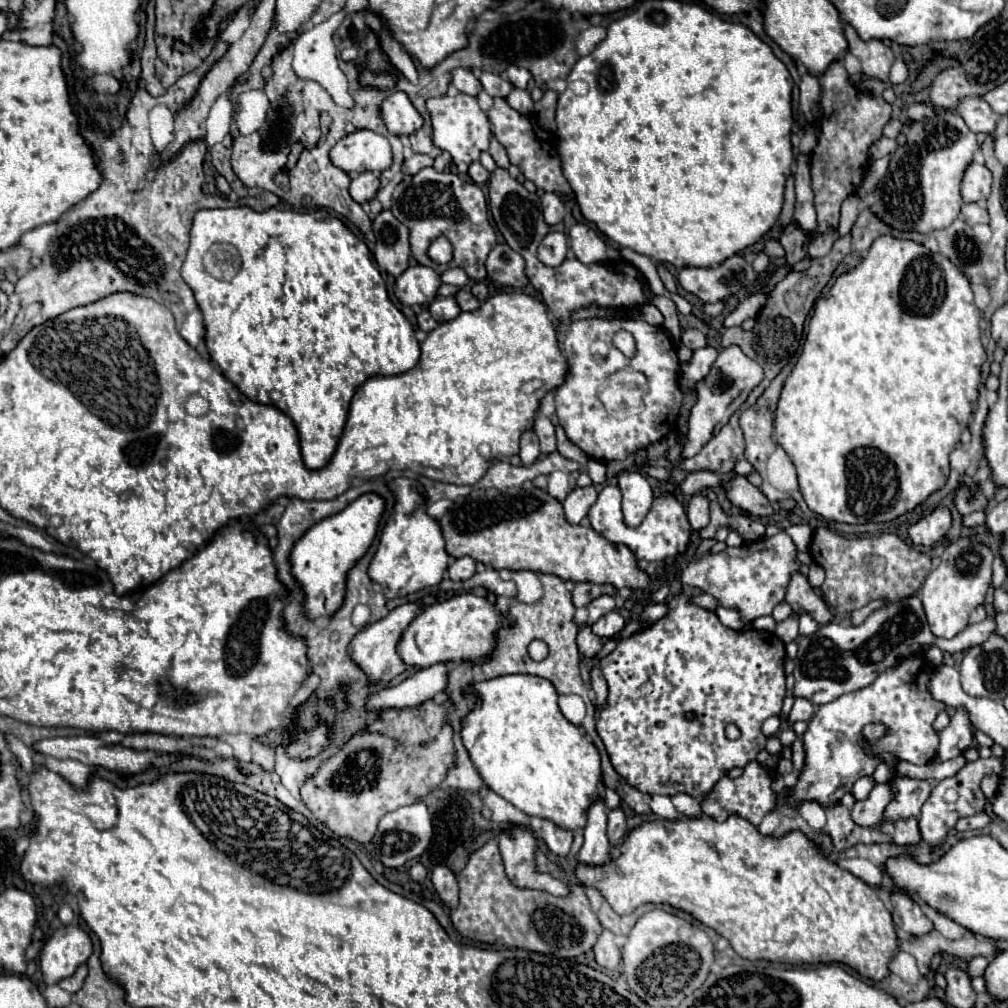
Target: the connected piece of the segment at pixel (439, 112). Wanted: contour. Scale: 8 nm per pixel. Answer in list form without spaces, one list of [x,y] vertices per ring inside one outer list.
[[[458,93],[456,97],[444,95],[444,97],[436,97],[436,99],[428,99],[426,107],[432,115],[434,145],[440,147],[442,151],[448,151],[452,155],[452,161],[458,167],[458,171],[466,173],[468,165],[472,161],[478,161],[482,151],[488,151],[492,131],[490,131],[490,121],[488,121],[486,113],[480,109],[480,105],[474,97],[464,95],[464,93]]]

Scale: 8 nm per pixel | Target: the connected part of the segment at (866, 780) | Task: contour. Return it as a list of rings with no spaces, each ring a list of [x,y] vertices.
[[[860,777],[860,779],[854,783],[854,787],[852,787],[852,795],[854,795],[856,799],[866,799],[866,797],[870,795],[870,791],[872,791],[874,785],[876,785],[874,777]]]

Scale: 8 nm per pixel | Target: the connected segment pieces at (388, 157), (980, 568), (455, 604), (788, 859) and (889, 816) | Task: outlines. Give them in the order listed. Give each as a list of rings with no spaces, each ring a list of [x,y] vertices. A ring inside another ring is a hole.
[[[360,129],[340,139],[330,151],[330,159],[346,173],[382,173],[392,165],[392,149],[386,137]]]
[[[970,537],[956,539],[944,549],[938,567],[932,569],[932,573],[926,577],[920,591],[920,601],[924,605],[930,629],[936,637],[952,639],[960,631],[964,631],[968,625],[968,615],[978,605],[984,603],[984,595],[990,583],[994,583],[994,587],[1002,587],[1006,583],[1006,567],[1002,557],[998,555],[994,559],[994,565],[992,559],[994,559],[992,549]]]
[[[472,593],[456,595],[444,603],[434,603],[426,607],[402,633],[398,643],[398,655],[406,665],[430,667],[434,663],[446,661],[484,661],[494,647],[494,635],[500,627],[510,621],[496,611],[496,607]]]
[[[702,815],[698,819],[686,819],[686,821],[650,821],[644,823],[642,827],[634,829],[626,841],[622,845],[618,845],[620,855],[612,861],[608,861],[602,867],[586,867],[586,865],[578,865],[576,869],[576,881],[580,885],[586,887],[594,887],[598,889],[604,899],[610,903],[610,907],[618,913],[618,915],[628,915],[632,913],[636,907],[644,905],[644,903],[668,903],[672,907],[684,909],[688,913],[692,913],[700,923],[704,923],[706,927],[714,929],[716,933],[720,933],[722,937],[726,937],[730,941],[730,945],[734,947],[734,951],[750,961],[756,959],[766,959],[766,961],[778,961],[778,963],[788,963],[788,965],[798,965],[798,963],[844,963],[848,967],[852,967],[854,971],[858,971],[862,977],[874,979],[874,981],[882,981],[890,969],[890,957],[894,957],[894,953],[898,953],[898,937],[896,937],[896,929],[892,923],[892,915],[888,913],[886,905],[880,901],[878,891],[874,887],[870,887],[868,883],[864,883],[862,879],[854,877],[852,873],[840,869],[834,861],[830,861],[828,857],[822,855],[822,851],[808,841],[800,831],[792,831],[780,839],[776,837],[764,837],[758,833],[758,829],[754,825],[750,825],[746,819],[732,815],[728,817],[724,823],[714,821],[708,815]]]
[[[894,777],[890,783],[892,783],[892,789],[894,789],[896,797],[886,807],[884,821],[894,823],[898,819],[918,817],[920,807],[930,797],[930,791],[932,791],[930,783],[928,781],[918,781],[918,779],[908,779],[908,777]]]

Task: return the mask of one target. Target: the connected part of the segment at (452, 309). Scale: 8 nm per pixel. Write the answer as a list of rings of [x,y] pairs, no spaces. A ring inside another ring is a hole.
[[[438,295],[438,297],[428,305],[428,311],[432,313],[432,317],[434,317],[438,323],[452,321],[454,317],[458,317],[458,315],[462,313],[462,309],[460,309],[458,303],[454,301],[454,297],[442,297],[442,295]]]

